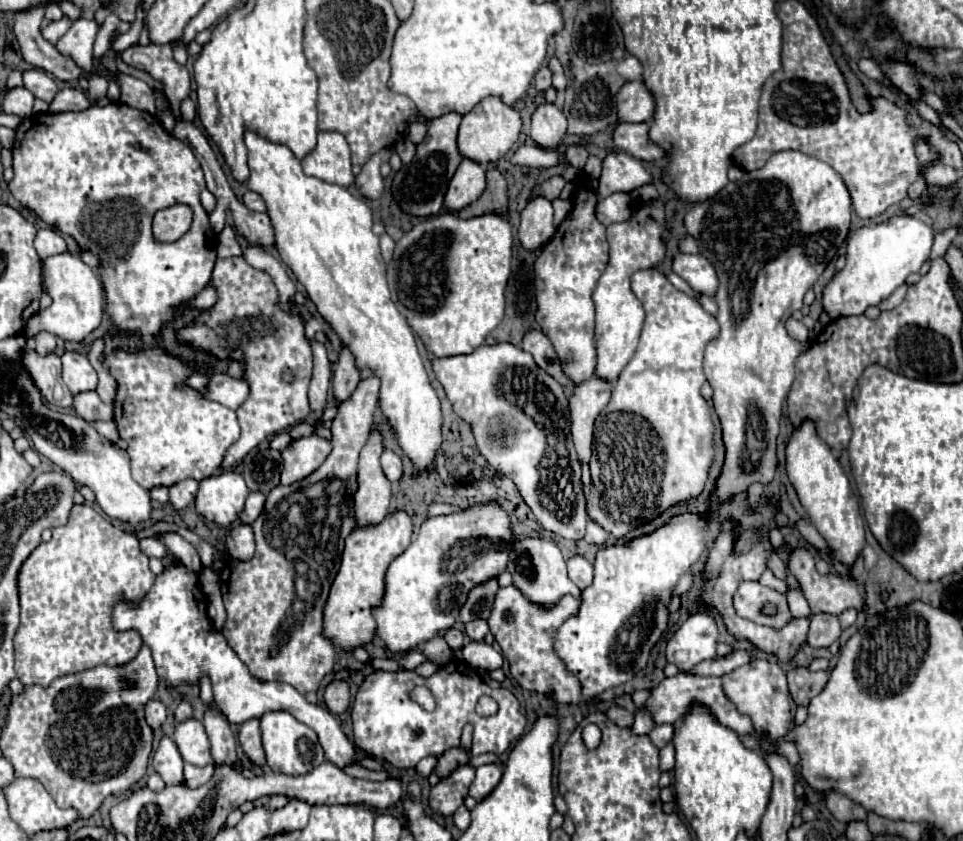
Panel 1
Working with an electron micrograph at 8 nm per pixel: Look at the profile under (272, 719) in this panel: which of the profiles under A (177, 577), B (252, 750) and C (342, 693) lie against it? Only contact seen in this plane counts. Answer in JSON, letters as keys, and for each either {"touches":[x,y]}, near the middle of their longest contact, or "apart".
{"A":{"touches":[302,723]},"B":{"touches":[261,741]},"C":"apart"}

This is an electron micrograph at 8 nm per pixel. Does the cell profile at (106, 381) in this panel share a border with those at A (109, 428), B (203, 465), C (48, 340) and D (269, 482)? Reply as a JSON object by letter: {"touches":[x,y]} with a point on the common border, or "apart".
{"A":"apart","B":{"touches":[114,378]},"C":"apart","D":"apart"}

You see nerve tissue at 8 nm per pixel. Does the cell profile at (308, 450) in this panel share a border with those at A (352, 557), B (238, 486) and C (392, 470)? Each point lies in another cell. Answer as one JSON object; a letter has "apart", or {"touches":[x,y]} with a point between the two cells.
{"A":"apart","B":"apart","C":"apart"}

